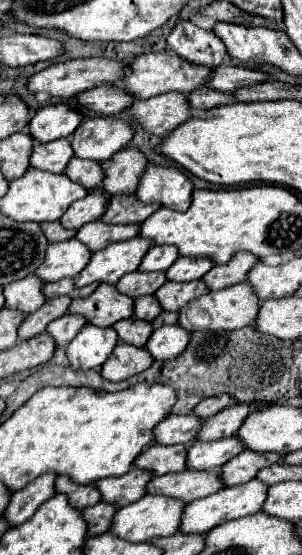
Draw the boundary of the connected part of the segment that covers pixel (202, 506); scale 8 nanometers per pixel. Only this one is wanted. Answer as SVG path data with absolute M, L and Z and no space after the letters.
M249 480L249 482L239 484L239 486L225 486L211 496L205 496L205 498L199 498L199 500L187 504L183 510L183 516L181 516L179 532L183 532L183 534L207 534L217 524L255 514L261 510L265 496L267 496L267 486L261 484L259 480Z

